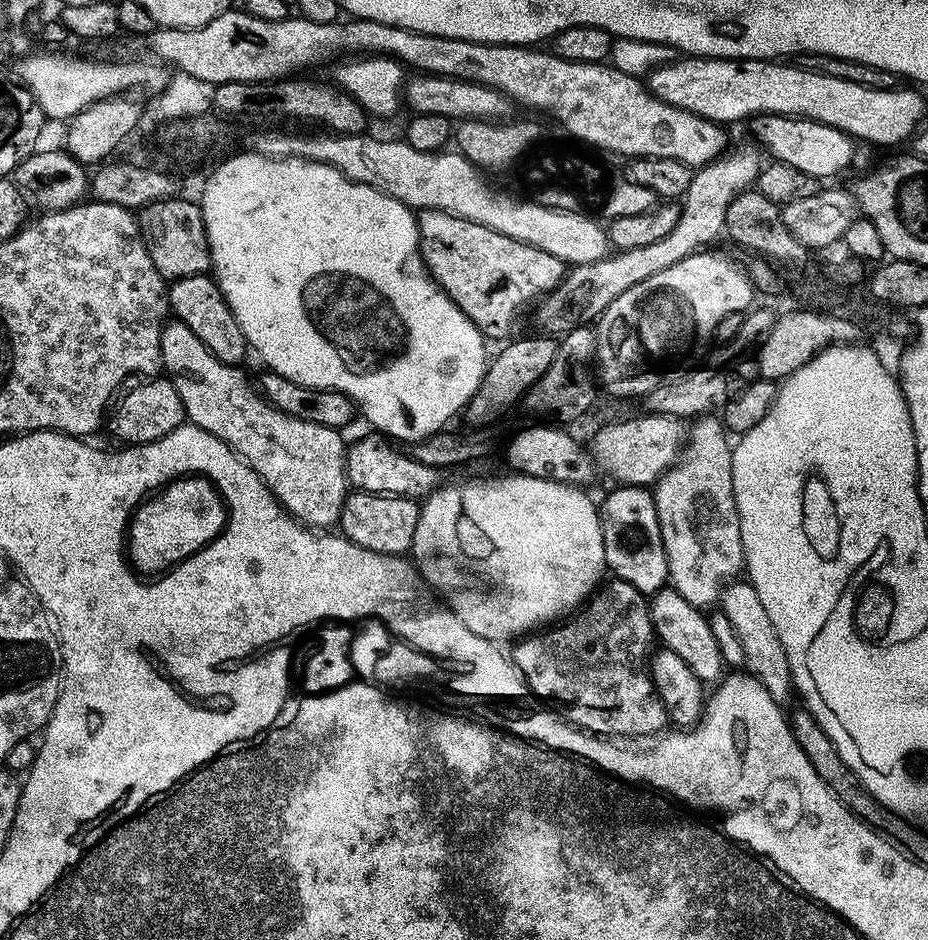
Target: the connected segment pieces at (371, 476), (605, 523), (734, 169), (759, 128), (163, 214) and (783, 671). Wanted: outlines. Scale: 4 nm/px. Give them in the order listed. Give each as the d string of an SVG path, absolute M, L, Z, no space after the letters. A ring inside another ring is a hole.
M380 434L364 436L356 445L346 452L348 465L348 482L353 489L361 492L377 492L383 496L410 496L427 498L437 488L441 487L441 469L426 466L410 458L407 451L399 452L397 445L391 439ZM396 447L396 448L395 448Z
M625 484L613 489L613 492L598 504L607 571L609 573L612 571L611 575L615 579L630 582L630 586L634 586L639 592L645 594L658 592L669 583L669 578L666 550L662 546L662 534L658 526L656 497L647 487L639 484Z
M755 143L752 144L742 145L737 152L725 151L720 159L711 160L709 164L693 171L692 181L682 197L678 222L674 230L666 234L666 238L650 246L638 246L634 250L606 255L594 262L571 265L565 271L554 296L557 306L564 311L563 327L570 329L591 325L604 313L606 306L610 306L610 302L618 298L618 294L626 294L630 286L646 282L650 274L658 274L658 270L666 270L666 266L674 266L674 262L711 245L708 243L725 231L724 219L732 198L744 189L751 189L755 185L756 177L760 175L762 152Z
M754 116L751 117L751 124L759 147L767 155L769 152L772 160L786 162L786 166L794 166L817 178L836 176L839 172L846 171L856 156L857 145L853 137L817 120L804 120L801 116Z
M185 198L150 202L139 209L140 236L150 254L150 262L165 282L178 278L203 276L212 267L212 251L206 238L206 226L202 222L199 203L192 204Z
M740 582L729 583L721 591L719 611L724 612L726 618L730 620L734 634L742 644L742 652L745 655L743 667L755 680L762 682L762 686L766 686L766 694L770 694L774 703L787 705L787 700L794 696L794 685L790 662L786 658L786 646L782 646L782 638L778 638L778 630L774 630L774 622L770 622L770 614L766 614L751 583L736 583Z

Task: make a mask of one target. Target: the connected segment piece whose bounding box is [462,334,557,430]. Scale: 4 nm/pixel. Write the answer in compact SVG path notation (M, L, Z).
M548 334L540 335L544 336L528 336L525 340L509 339L501 347L505 348L489 359L482 382L462 413L463 420L472 427L469 429L478 430L480 426L492 424L507 408L515 404L517 407L523 401L524 393L534 386L534 382L538 382L538 378L542 378L542 374L546 374L546 366L554 362L557 341L551 340Z

